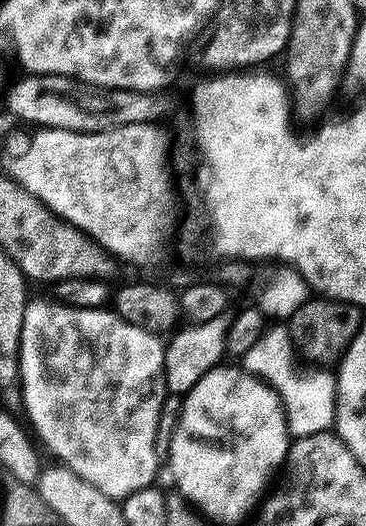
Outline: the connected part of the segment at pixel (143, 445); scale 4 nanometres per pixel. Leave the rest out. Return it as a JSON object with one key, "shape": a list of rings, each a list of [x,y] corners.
{"shape":[[[31,299],[25,307],[19,348],[19,380],[21,402],[27,408],[30,428],[33,433],[35,428],[34,436],[47,444],[54,460],[81,475],[85,483],[97,487],[97,491],[107,497],[128,497],[133,491],[148,488],[154,482],[151,480],[155,472],[161,469],[161,462],[155,454],[155,436],[165,396],[164,342],[110,308],[59,301]]]}

